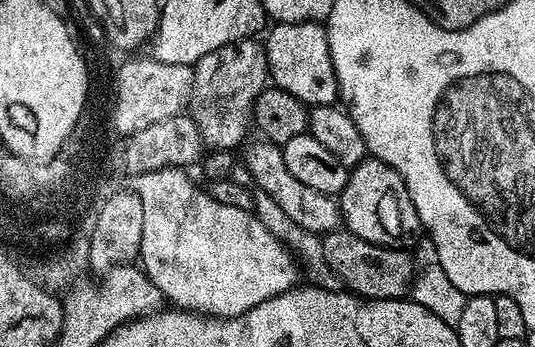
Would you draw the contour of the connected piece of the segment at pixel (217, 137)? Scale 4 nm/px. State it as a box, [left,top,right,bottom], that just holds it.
[186,37,269,152]

